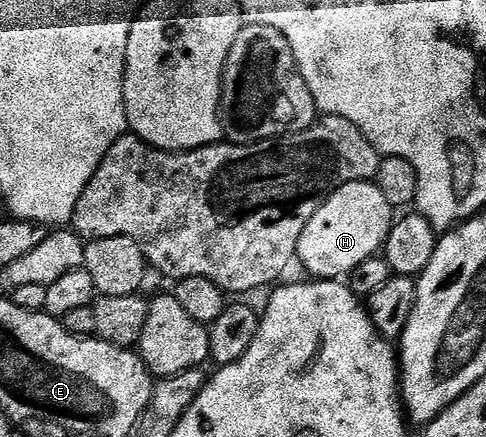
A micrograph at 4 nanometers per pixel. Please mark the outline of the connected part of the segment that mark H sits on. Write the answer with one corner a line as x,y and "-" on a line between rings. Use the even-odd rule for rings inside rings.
350,182
342,186
306,222
302,238
298,242
298,264
318,280
346,278
366,258
377,255
388,240
388,232
394,223
394,209
386,202
386,194
375,182

